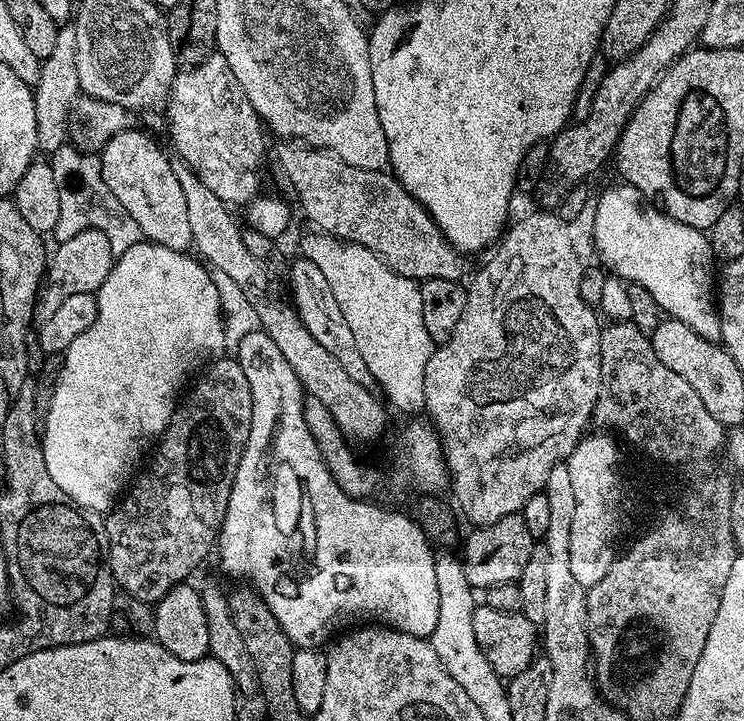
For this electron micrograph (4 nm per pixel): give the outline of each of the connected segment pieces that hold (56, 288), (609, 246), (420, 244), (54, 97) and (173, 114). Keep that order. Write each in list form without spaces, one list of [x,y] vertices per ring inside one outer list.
[[[100,229],[82,230],[69,241],[57,243],[55,248],[56,253],[53,256],[51,253],[46,264],[46,287],[36,301],[34,320],[37,325],[44,324],[46,318],[50,318],[50,314],[54,314],[54,310],[60,305],[62,298],[83,292],[96,293],[102,286],[102,282],[106,282],[114,263],[109,239]]]
[[[619,182],[613,188],[608,188],[601,194],[600,200],[595,201],[596,206],[596,218],[594,220],[594,242],[596,243],[594,252],[598,257],[599,263],[603,265],[609,273],[615,274],[620,277],[621,280],[628,284],[637,284],[642,286],[643,289],[650,292],[651,297],[657,302],[660,307],[661,313],[665,317],[682,322],[686,326],[690,326],[690,330],[694,330],[696,334],[702,334],[702,338],[707,340],[720,340],[720,314],[718,311],[717,301],[714,299],[714,272],[712,276],[712,264],[714,265],[714,257],[712,254],[712,247],[708,241],[707,235],[699,228],[691,228],[686,226],[682,222],[678,222],[674,218],[670,218],[666,213],[660,211],[655,204],[649,202],[643,194],[641,194],[633,184],[627,182]]]
[[[292,142],[281,144],[284,145],[277,150],[276,160],[280,163],[285,178],[292,183],[305,218],[316,227],[313,229],[336,236],[339,240],[347,240],[349,244],[369,248],[383,263],[390,265],[393,272],[417,282],[430,278],[465,279],[465,257],[444,237],[440,225],[434,222],[432,215],[400,185],[399,179],[391,171],[362,170],[358,166],[350,166],[350,162],[342,162],[342,158],[322,148],[297,146]]]
[[[61,27],[58,34],[58,42],[54,46],[54,54],[44,59],[40,66],[40,77],[34,85],[36,97],[36,118],[38,126],[37,149],[45,154],[51,154],[67,143],[70,134],[72,118],[72,105],[81,95],[80,83],[78,82],[78,38],[75,27]]]
[[[219,54],[206,58],[197,68],[184,68],[177,71],[176,80],[166,105],[168,116],[168,136],[176,147],[175,155],[196,172],[210,189],[218,194],[218,198],[229,206],[248,205],[261,191],[260,167],[264,164],[264,132],[265,125],[260,116],[250,106],[250,98],[246,98],[246,90],[238,86],[238,78],[234,78],[234,70],[230,70],[230,62]]]

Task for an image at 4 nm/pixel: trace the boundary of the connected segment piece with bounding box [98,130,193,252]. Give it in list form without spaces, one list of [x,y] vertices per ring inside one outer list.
[[[125,130],[119,132],[99,153],[98,161],[101,166],[102,178],[107,186],[114,192],[115,197],[126,208],[127,213],[138,222],[141,234],[145,241],[161,244],[170,250],[188,252],[193,247],[189,223],[189,213],[186,210],[186,197],[182,194],[182,187],[172,169],[172,160],[164,157],[164,152],[144,132]]]

